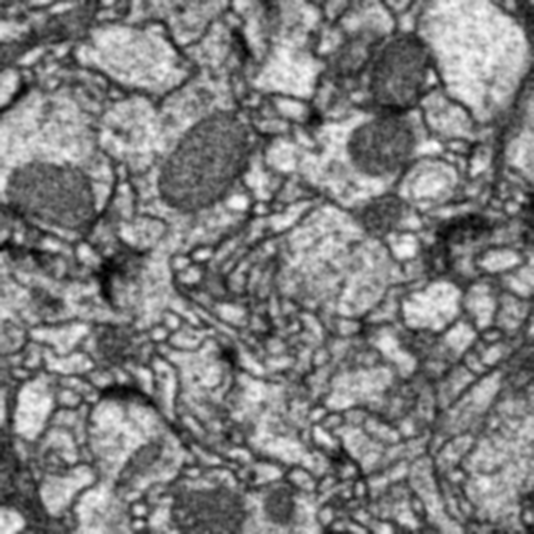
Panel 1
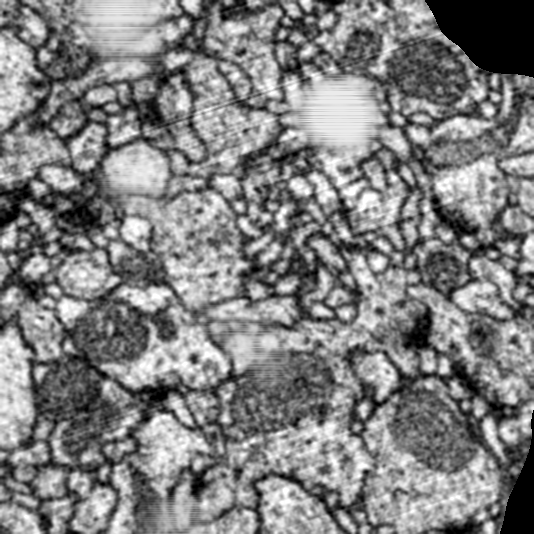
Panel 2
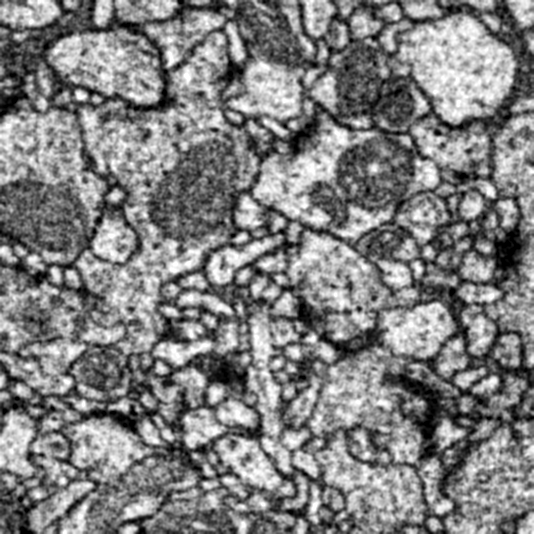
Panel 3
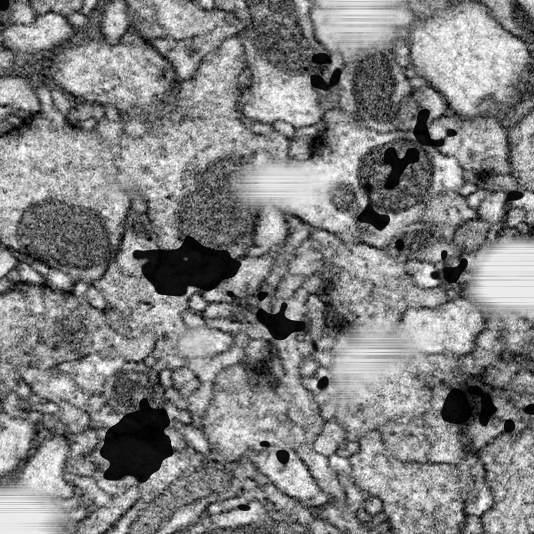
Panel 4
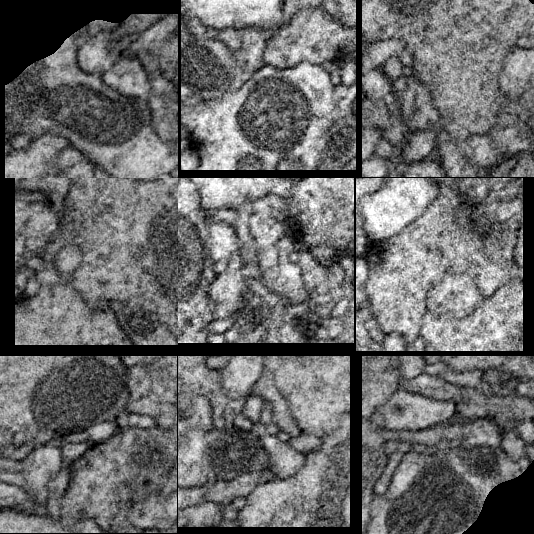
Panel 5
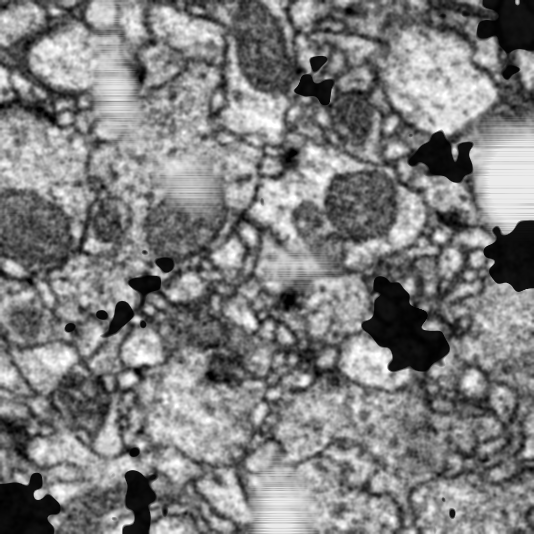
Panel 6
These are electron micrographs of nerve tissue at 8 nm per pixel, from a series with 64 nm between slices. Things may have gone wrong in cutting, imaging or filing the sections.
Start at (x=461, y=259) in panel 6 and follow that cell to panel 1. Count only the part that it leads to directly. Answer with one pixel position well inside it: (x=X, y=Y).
(x=482, y=56)

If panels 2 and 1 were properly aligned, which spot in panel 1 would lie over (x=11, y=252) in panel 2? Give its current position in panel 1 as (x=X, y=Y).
(x=509, y=173)

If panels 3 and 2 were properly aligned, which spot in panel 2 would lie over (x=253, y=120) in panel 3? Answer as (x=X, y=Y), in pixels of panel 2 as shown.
(x=199, y=430)

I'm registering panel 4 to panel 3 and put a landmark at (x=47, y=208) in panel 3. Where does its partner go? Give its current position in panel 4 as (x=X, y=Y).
(x=69, y=227)

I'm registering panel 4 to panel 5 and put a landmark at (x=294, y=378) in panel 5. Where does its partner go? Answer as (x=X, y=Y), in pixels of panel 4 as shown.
(x=234, y=383)

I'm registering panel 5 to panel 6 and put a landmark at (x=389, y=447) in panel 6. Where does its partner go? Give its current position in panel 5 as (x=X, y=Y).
(x=466, y=249)

